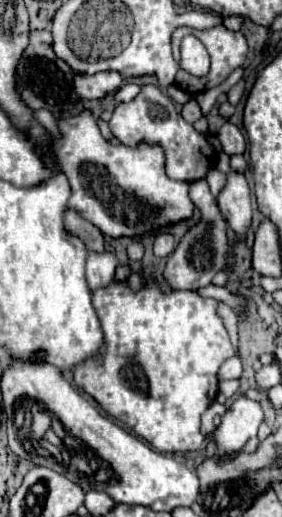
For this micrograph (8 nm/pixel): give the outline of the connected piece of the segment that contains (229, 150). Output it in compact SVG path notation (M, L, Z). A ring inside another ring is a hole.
M225 122L219 132L217 132L217 138L221 142L221 148L225 154L233 156L233 154L243 154L245 152L245 138L243 134L239 132L239 128L231 122Z

